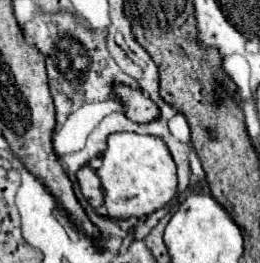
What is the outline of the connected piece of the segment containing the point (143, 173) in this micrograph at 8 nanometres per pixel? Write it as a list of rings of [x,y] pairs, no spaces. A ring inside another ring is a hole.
[[[113,133],[109,137],[107,151],[103,153],[103,165],[95,169],[105,193],[105,207],[111,219],[145,217],[167,205],[177,189],[175,163],[165,143],[151,135],[139,133]]]

